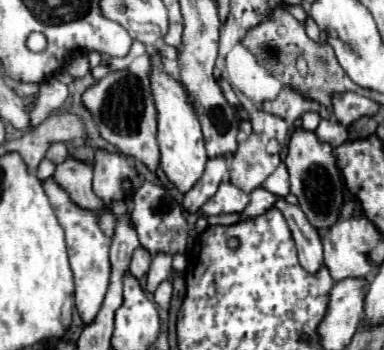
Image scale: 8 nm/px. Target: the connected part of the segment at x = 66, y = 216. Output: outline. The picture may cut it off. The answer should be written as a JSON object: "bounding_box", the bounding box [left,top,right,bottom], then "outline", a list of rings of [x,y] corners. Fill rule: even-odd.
{"bounding_box":[42,177,112,325],"outline":[[[48,177],[46,181],[42,181],[42,187],[54,207],[54,213],[66,233],[66,243],[68,243],[68,257],[70,257],[70,265],[72,265],[72,273],[74,273],[74,283],[76,283],[76,309],[84,321],[84,325],[90,325],[102,303],[104,303],[104,297],[106,297],[106,291],[108,291],[108,285],[110,285],[110,275],[112,275],[112,267],[110,267],[110,245],[112,245],[112,239],[106,237],[98,225],[100,221],[100,213],[96,211],[90,211],[90,209],[82,209],[78,207],[70,195],[54,181],[54,177]]]}

